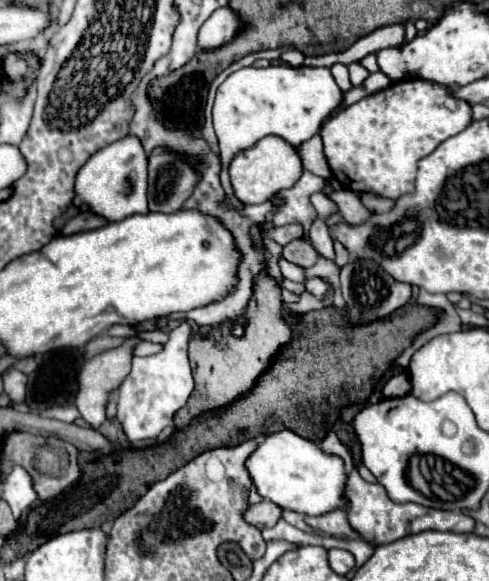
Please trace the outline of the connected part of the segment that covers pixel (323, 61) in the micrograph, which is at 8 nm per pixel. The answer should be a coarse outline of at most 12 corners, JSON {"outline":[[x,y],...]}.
{"outline":[[406,21],[360,37],[342,53],[306,57],[308,67],[350,65],[368,53],[400,49]]}

